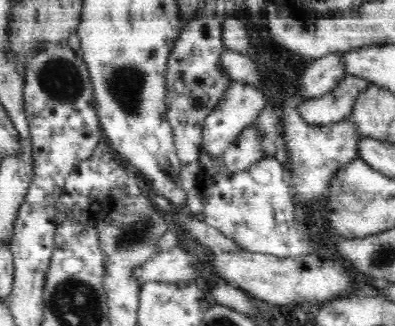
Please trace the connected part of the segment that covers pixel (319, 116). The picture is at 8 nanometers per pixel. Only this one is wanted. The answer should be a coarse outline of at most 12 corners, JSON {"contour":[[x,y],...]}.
{"contour":[[346,76],[324,96],[298,106],[309,125],[339,123],[352,112],[364,80]]}

